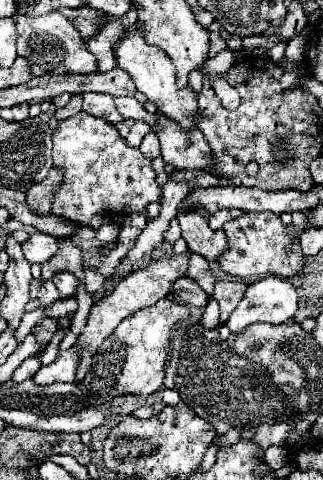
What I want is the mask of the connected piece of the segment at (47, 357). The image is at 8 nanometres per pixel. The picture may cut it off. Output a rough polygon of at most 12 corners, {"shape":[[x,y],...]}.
{"shape":[[64,335],[52,339],[50,347],[40,355],[42,365],[48,365],[58,355],[58,345]]}

